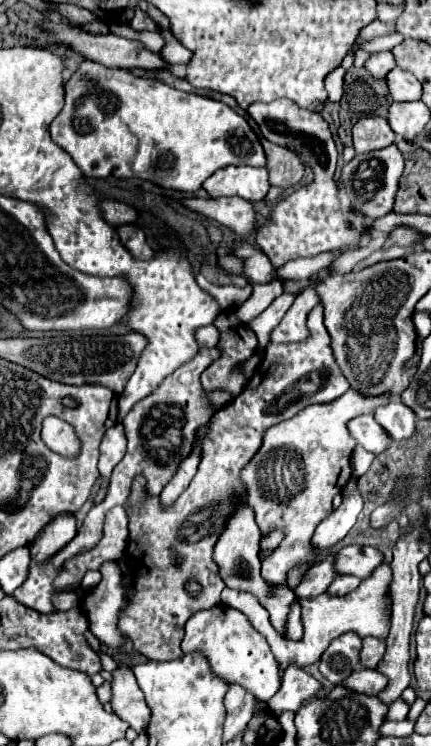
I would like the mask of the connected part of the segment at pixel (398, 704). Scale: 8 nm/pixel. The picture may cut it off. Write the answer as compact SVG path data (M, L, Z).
M399 698L399 700L395 700L395 704L389 706L389 710L387 710L387 720L405 720L407 712L409 712L409 706Z

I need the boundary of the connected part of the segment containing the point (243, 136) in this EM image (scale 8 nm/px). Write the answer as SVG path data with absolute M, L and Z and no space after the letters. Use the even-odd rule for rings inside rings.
M85 60L79 70L65 82L65 106L49 126L51 138L59 144L89 178L131 178L141 176L157 180L159 186L171 190L193 192L219 168L233 166L265 166L263 148L243 116L227 104L205 96L189 94L167 86L165 82L137 78L129 70L107 68Z

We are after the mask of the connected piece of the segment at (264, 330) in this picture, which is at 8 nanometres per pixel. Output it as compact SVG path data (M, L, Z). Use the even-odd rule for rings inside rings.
M285 292L285 294L281 294L265 312L261 312L255 320L249 322L249 328L257 334L257 340L259 340L257 350L259 350L259 352L265 350L265 346L267 346L267 342L269 342L271 330L281 322L281 318L285 316L285 312L291 308L293 300L295 300L295 296Z

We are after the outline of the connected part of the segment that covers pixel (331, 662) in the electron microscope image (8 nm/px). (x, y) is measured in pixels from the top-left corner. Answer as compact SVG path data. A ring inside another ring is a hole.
M341 634L323 652L319 672L331 684L345 680L359 666L359 650L361 650L361 638L357 634Z

